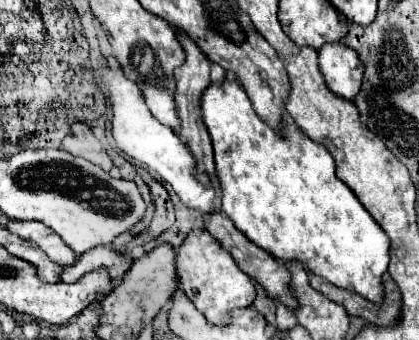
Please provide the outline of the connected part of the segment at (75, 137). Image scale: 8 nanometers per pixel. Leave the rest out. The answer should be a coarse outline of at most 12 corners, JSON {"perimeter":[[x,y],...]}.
{"perimeter":[[83,123],[71,125],[61,149],[113,167],[103,145]]}

